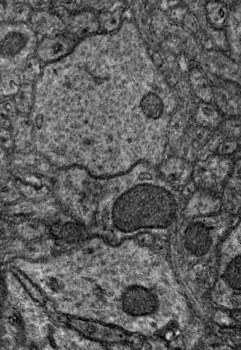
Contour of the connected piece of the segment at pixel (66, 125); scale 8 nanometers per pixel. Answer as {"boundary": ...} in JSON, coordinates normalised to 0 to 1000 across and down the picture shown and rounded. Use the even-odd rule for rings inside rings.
{"boundary":[[[519,46],[485,86],[477,86],[469,91],[452,91],[452,94],[415,89],[407,94],[357,103],[357,106],[324,114],[315,120],[307,137],[299,140],[299,146],[290,151],[282,151],[278,157],[253,163],[249,169],[241,169],[232,174],[195,177],[195,180],[178,183],[170,211],[137,234],[137,300],[133,300],[124,320],[116,323],[120,343],[137,363],[133,383],[137,383],[137,411],[145,420],[145,431],[170,437],[183,449],[191,449],[212,463],[212,469],[224,471],[228,480],[278,480],[278,477],[290,477],[303,471],[320,471],[320,474],[336,474],[336,477],[353,480],[373,494],[373,500],[382,500],[386,506],[402,506],[402,509],[456,506],[456,503],[523,494],[564,466],[585,463],[585,460],[610,463],[627,474],[651,480],[676,463],[685,449],[697,443],[697,426],[693,426],[697,360],[701,360],[701,349],[710,340],[710,329],[718,326],[718,320],[726,317],[726,311],[739,303],[739,280],[734,280],[734,271],[730,271],[722,254],[697,243],[680,217],[656,203],[656,197],[639,186],[639,180],[627,169],[627,146],[635,137],[647,137],[647,134],[622,134],[593,114],[560,60],[544,49]]]}

